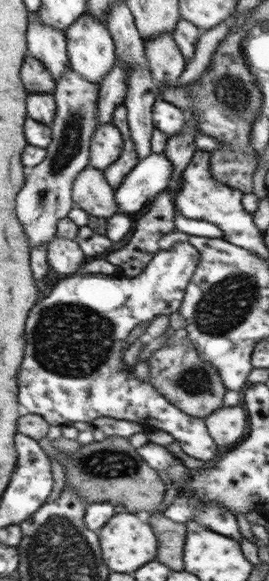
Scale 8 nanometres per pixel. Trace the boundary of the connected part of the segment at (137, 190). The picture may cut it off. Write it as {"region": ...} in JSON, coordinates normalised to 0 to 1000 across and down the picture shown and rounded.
{"region":[[[558,263],[461,305],[428,325],[439,365],[498,370],[584,336],[617,329],[643,301],[643,282],[610,263]]]}

